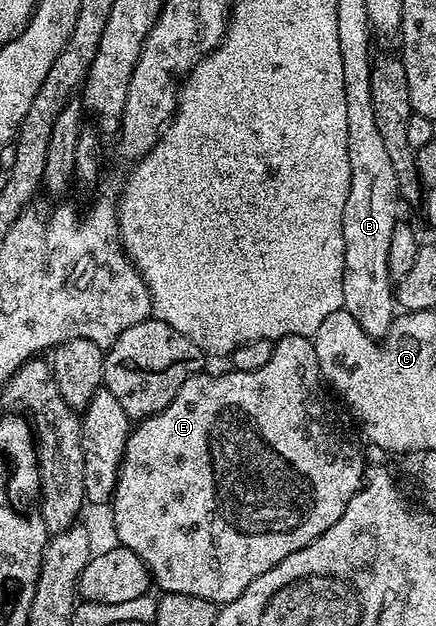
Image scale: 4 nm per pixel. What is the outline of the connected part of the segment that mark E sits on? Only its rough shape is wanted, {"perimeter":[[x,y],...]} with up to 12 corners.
{"perimeter":[[313,340],[131,428],[117,544],[221,607],[367,458]]}

